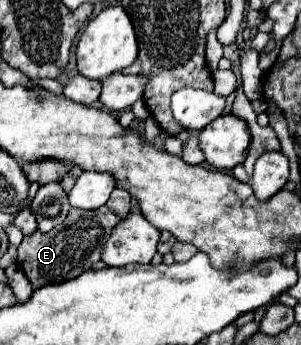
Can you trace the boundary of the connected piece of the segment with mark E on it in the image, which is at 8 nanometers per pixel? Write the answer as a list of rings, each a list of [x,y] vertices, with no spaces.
[[[72,207],[66,221],[58,225],[56,229],[52,229],[50,233],[34,231],[32,235],[26,235],[18,247],[16,263],[24,271],[24,275],[30,279],[34,289],[74,279],[82,271],[90,271],[92,265],[100,261],[104,243],[108,241],[118,221],[120,217],[116,217],[108,207],[100,207],[94,211],[82,211]]]

